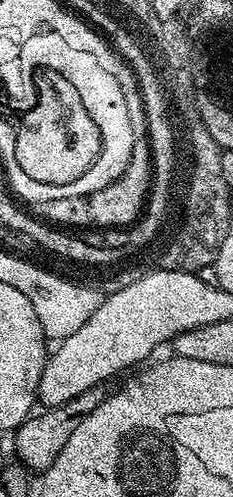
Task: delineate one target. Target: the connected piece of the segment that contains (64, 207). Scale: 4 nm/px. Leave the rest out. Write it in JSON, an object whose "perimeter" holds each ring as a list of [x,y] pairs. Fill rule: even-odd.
{"perimeter":[[[99,37],[91,56],[97,60],[101,69],[113,73],[113,81],[121,85],[121,94],[125,97],[125,109],[129,113],[129,125],[133,128],[133,153],[129,153],[129,165],[105,189],[85,193],[77,197],[57,197],[57,201],[42,204],[41,215],[48,224],[63,229],[102,229],[106,227],[130,228],[141,215],[148,201],[148,191],[152,185],[151,145],[147,133],[146,111],[143,108],[142,94],[133,69],[127,64],[107,41]],[[96,47],[96,48],[95,48]]]}

